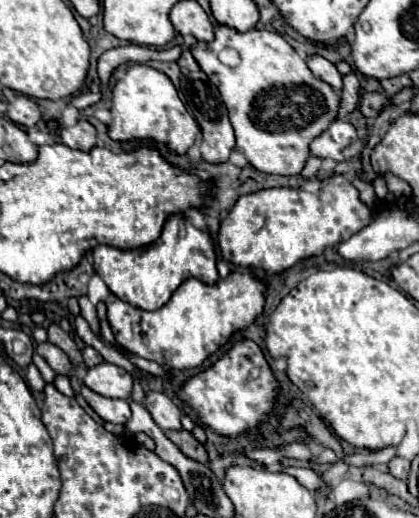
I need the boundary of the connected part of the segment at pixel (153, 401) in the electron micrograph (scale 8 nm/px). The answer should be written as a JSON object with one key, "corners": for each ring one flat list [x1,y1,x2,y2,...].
{"corners":[[156,391,148,393,144,399,144,407,150,411,152,419,162,431,182,429,182,423,180,423,182,413,164,393,156,393]]}

